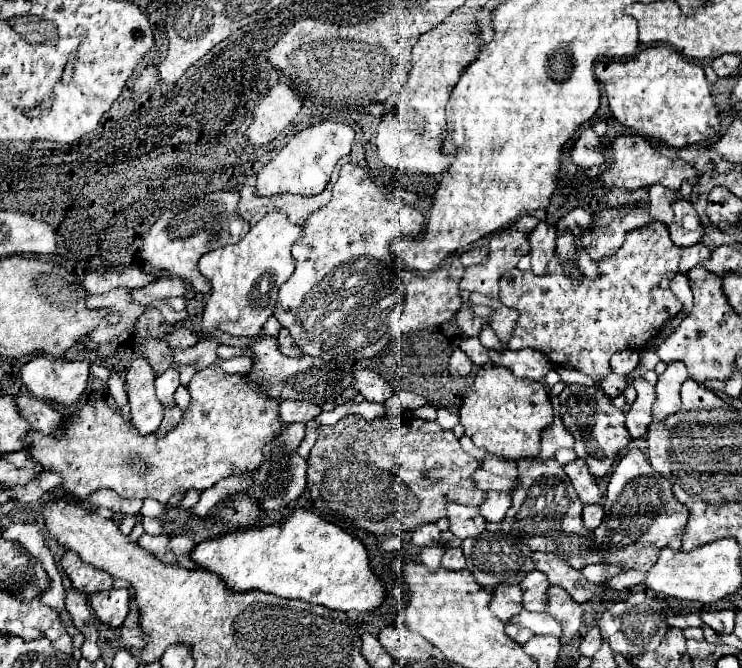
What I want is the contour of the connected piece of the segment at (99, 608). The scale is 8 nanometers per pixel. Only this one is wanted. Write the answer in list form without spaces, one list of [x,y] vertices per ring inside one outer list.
[[[113,588],[105,592],[95,592],[89,596],[89,602],[99,622],[111,628],[119,628],[129,614],[129,592],[127,590]]]

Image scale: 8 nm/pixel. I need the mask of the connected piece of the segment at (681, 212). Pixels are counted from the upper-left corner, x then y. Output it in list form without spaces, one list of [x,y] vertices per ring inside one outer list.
[[[677,200],[673,204],[673,212],[675,212],[675,218],[669,224],[669,232],[675,246],[687,248],[687,246],[697,244],[703,236],[703,226],[693,204],[687,200]]]

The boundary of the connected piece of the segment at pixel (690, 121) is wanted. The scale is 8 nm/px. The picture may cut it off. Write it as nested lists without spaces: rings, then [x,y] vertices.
[[[671,46],[645,48],[625,62],[597,62],[595,76],[607,92],[609,106],[617,122],[631,128],[635,134],[665,142],[671,148],[683,148],[683,146],[697,144],[703,140],[715,140],[721,132],[719,110],[713,104],[711,88],[709,88],[703,68],[689,62],[685,56],[677,54],[677,50],[673,50]]]

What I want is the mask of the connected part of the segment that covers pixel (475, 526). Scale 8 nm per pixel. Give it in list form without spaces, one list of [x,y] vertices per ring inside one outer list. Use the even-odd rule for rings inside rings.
[[[449,502],[447,516],[449,516],[449,522],[451,522],[449,530],[461,540],[477,538],[487,526],[485,518],[481,516],[479,508],[475,508],[475,506],[461,506],[461,504]]]

